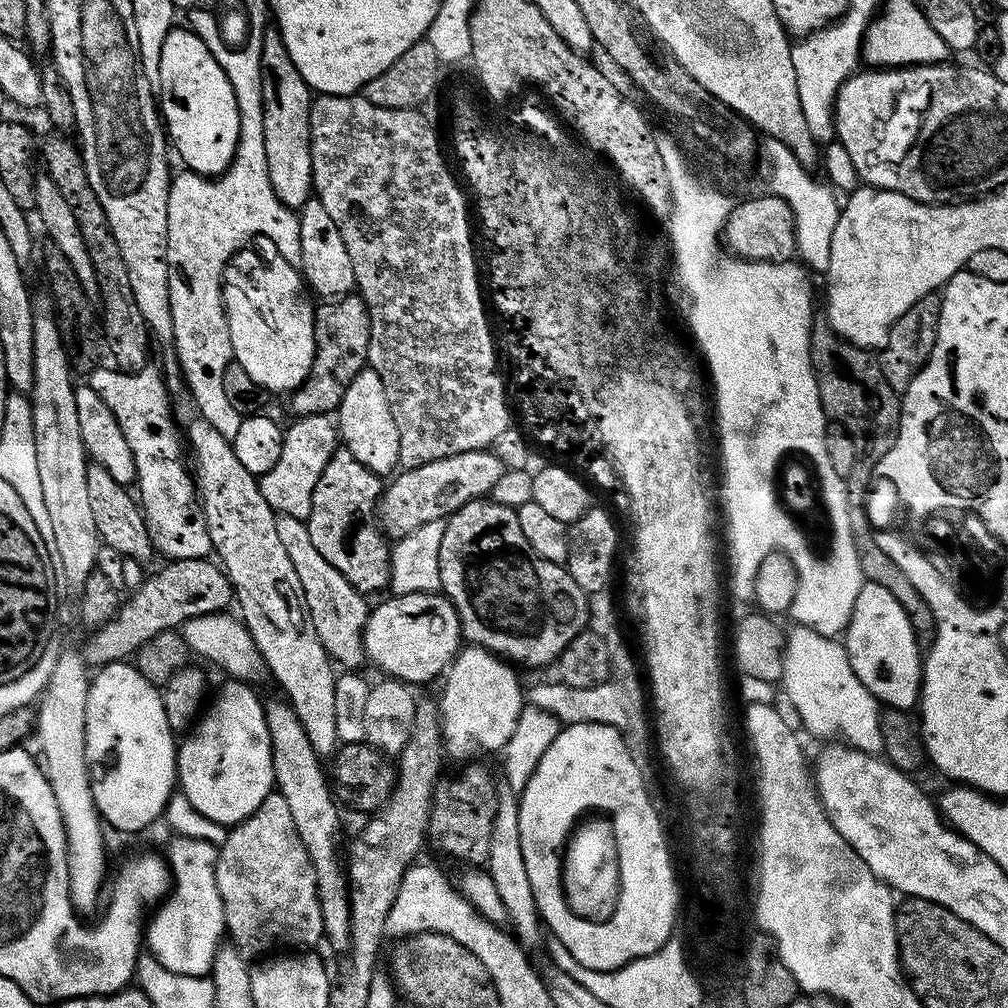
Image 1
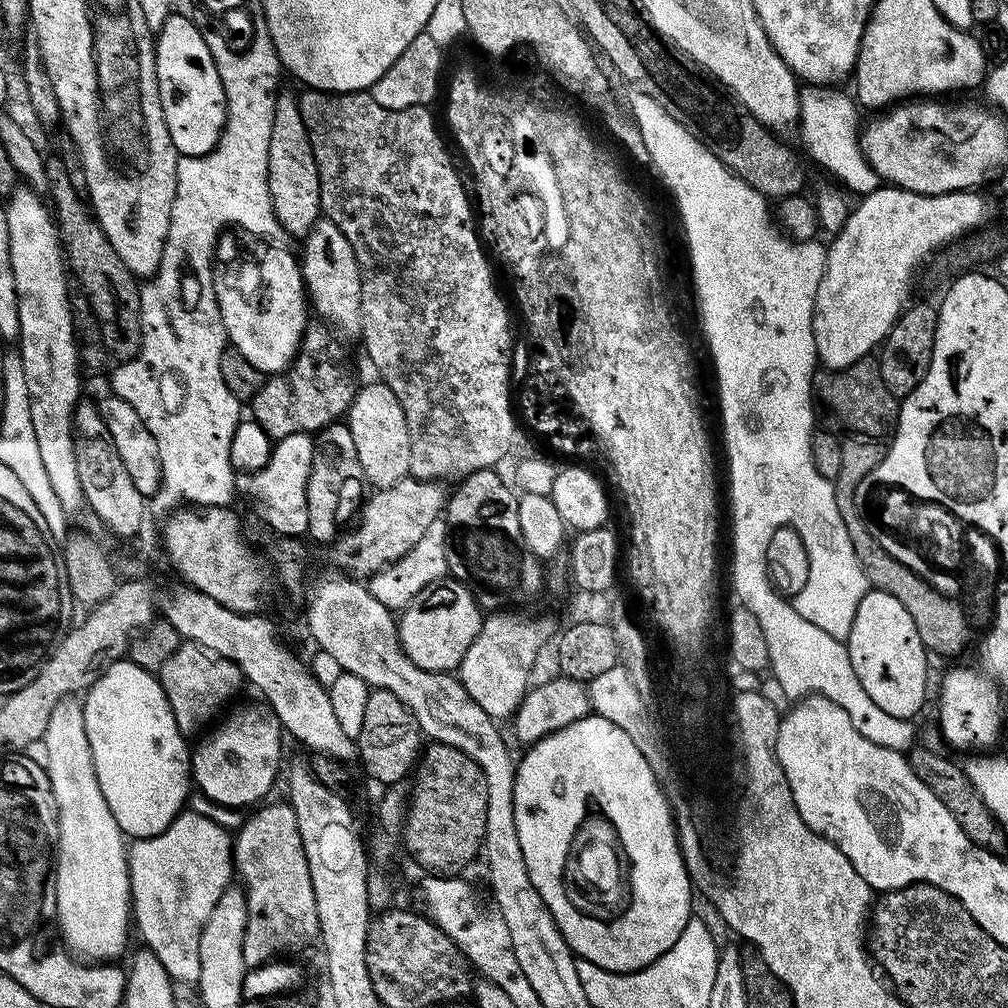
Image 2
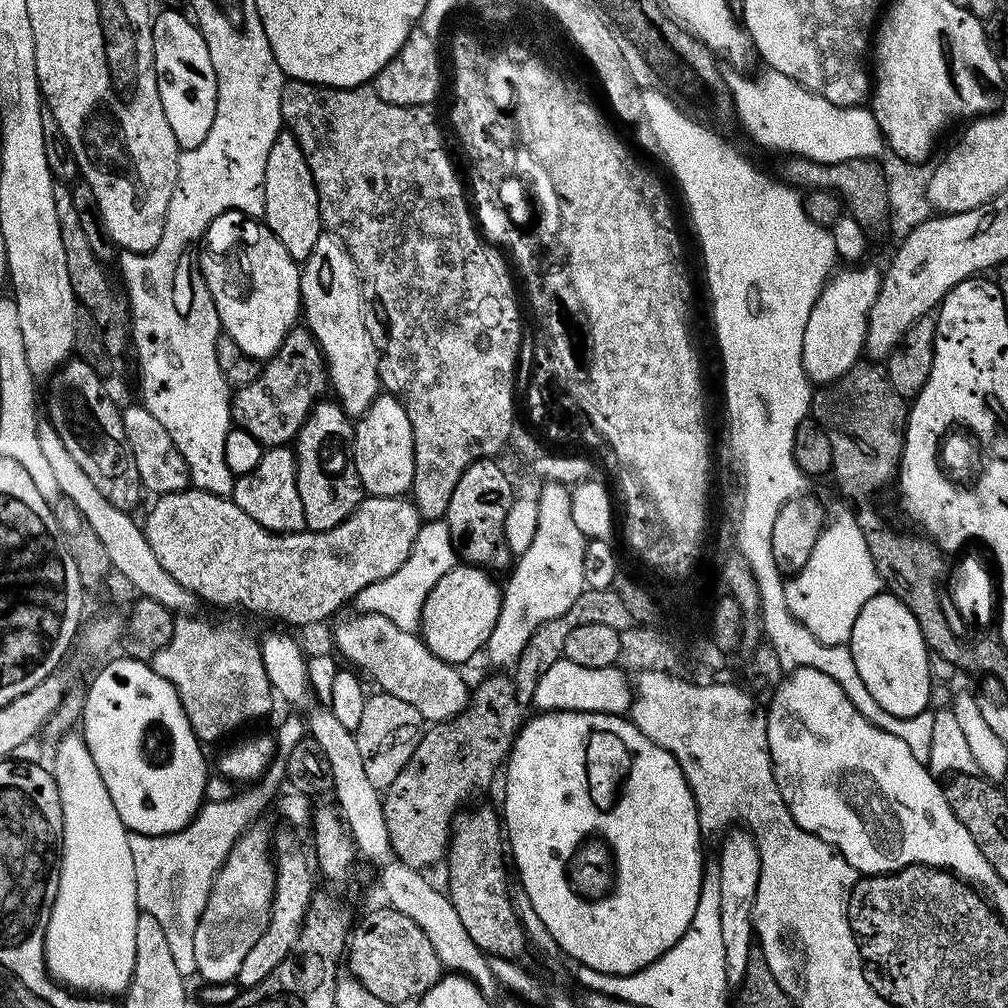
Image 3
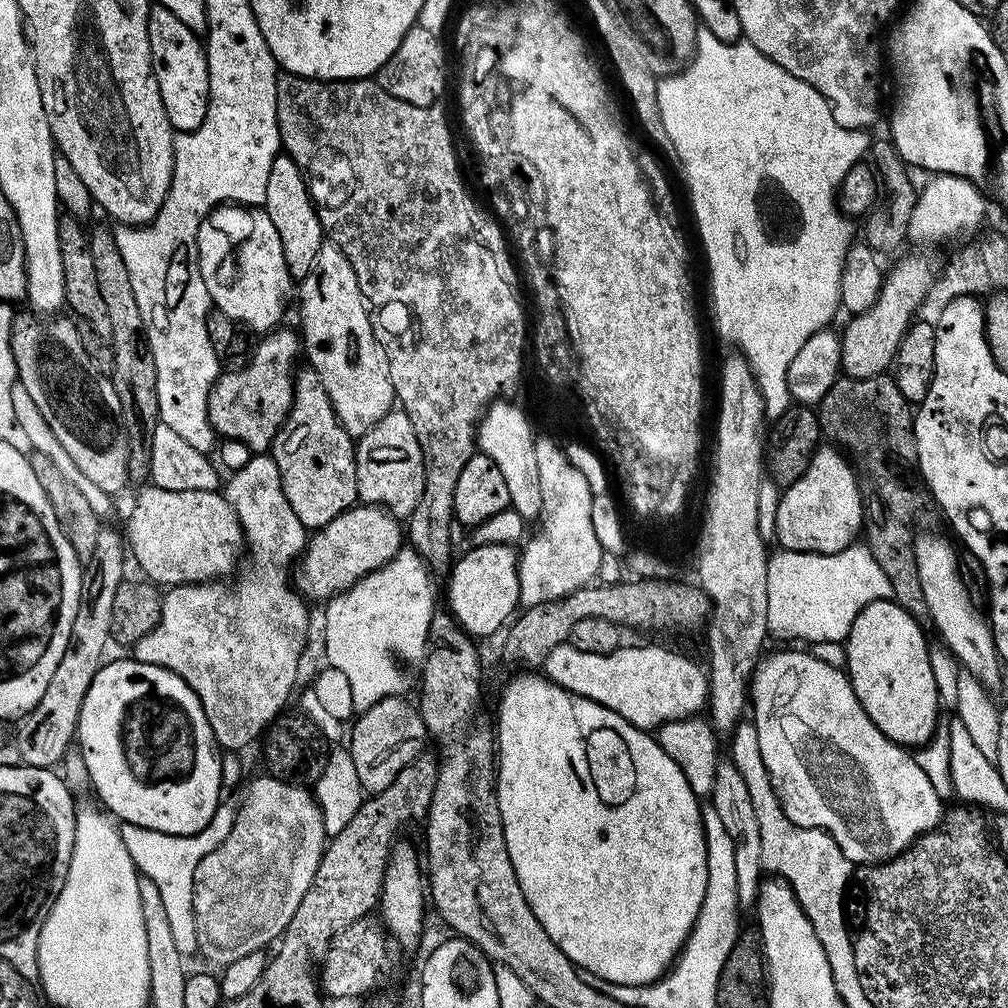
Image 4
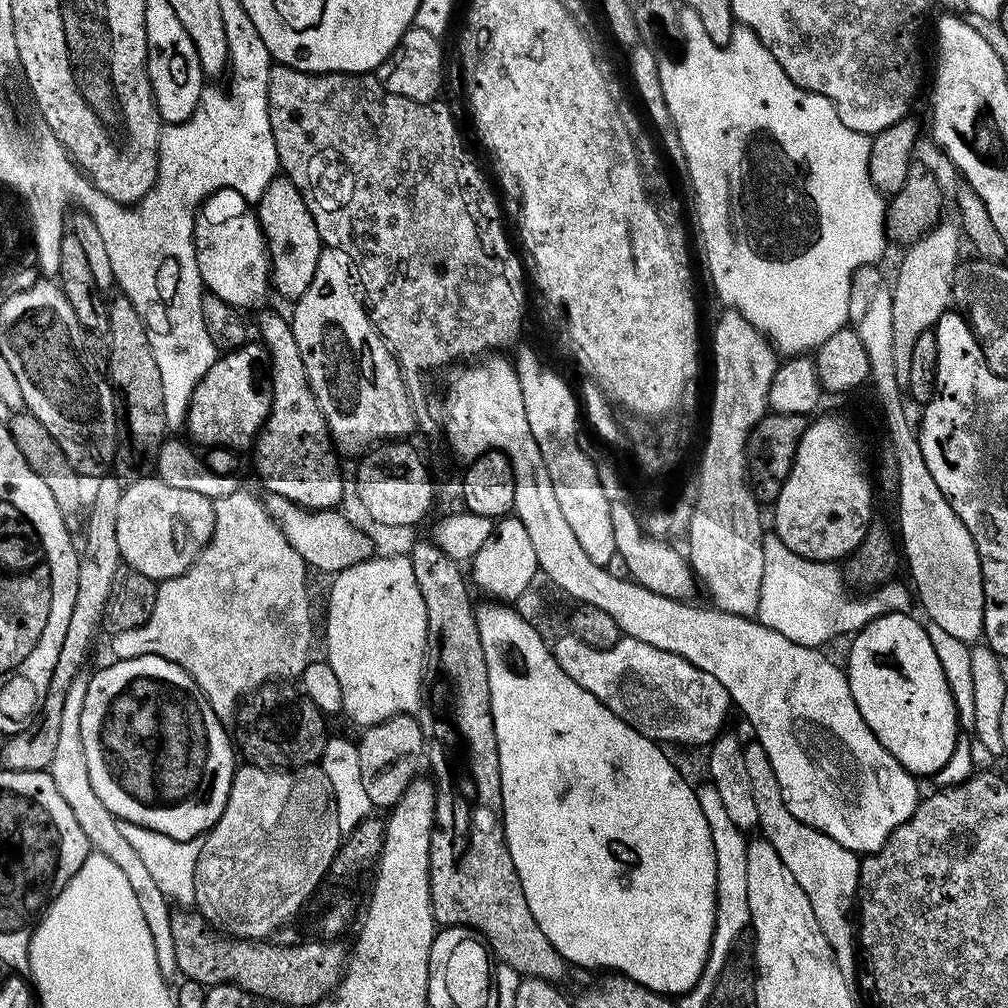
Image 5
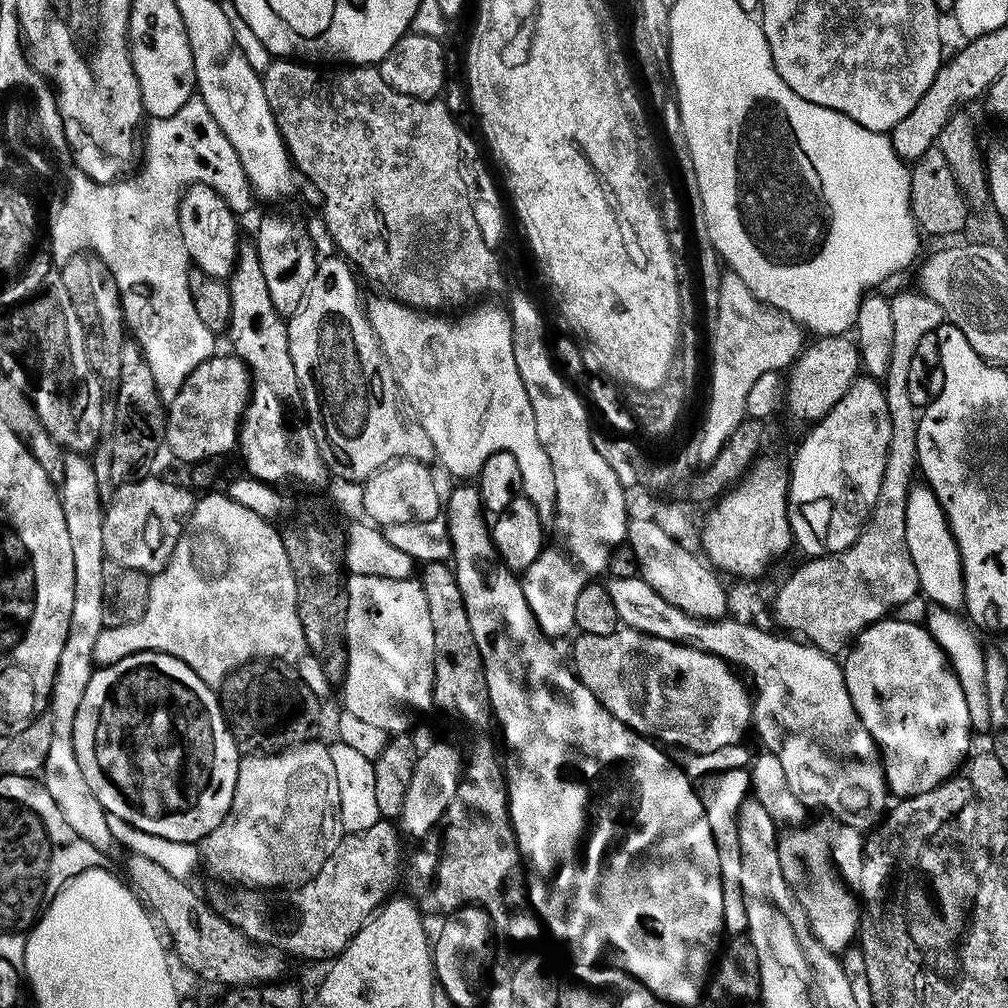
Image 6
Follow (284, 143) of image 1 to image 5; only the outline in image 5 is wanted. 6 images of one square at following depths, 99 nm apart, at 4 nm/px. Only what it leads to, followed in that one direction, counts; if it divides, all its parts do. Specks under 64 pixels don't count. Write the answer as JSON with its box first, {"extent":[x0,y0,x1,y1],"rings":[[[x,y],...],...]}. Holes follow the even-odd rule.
{"extent":[254,174,322,302],"rings":[[[278,174],[270,186],[266,186],[254,211],[260,219],[260,229],[264,231],[264,242],[268,246],[271,287],[289,302],[300,300],[310,282],[314,282],[314,270],[318,270],[318,258],[322,251],[318,226],[308,209],[305,193],[294,186],[287,176]]]}

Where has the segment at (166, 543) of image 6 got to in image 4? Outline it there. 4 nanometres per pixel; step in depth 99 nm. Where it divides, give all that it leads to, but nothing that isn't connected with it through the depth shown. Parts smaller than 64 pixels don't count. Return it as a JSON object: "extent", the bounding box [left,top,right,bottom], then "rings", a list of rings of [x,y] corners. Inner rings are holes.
{"extent":[126,486,246,586],"rings":[[[155,486],[141,487],[139,492],[140,497],[128,516],[126,544],[131,559],[136,559],[137,566],[145,572],[141,573],[151,583],[157,586],[202,584],[231,577],[237,571],[246,541],[236,511],[223,494],[210,490],[178,493]]]}

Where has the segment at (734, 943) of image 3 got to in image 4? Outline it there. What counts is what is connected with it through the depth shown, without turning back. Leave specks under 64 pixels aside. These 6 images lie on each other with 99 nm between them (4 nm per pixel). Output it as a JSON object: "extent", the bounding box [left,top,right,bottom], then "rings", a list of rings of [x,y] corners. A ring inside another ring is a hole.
{"extent":[710,762,765,909],"rings":[[[720,762],[716,765],[710,806],[718,810],[718,819],[722,821],[722,827],[726,829],[731,841],[734,842],[734,867],[738,874],[738,902],[741,909],[751,909],[755,905],[756,896],[760,893],[762,877],[765,875],[762,866],[762,837],[759,834],[757,815],[754,814],[746,781],[731,762],[725,762],[725,764]]]}

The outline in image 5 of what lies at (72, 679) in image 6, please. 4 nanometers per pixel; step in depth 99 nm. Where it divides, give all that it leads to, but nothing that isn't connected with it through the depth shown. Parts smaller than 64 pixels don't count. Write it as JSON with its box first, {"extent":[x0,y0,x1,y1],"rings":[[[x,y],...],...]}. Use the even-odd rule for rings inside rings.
{"extent":[46,674,178,978],"rings":[[[79,674],[70,683],[66,702],[63,703],[58,746],[55,747],[53,761],[46,771],[52,777],[54,786],[58,786],[58,794],[62,794],[66,806],[74,810],[74,818],[78,818],[78,826],[82,826],[89,845],[106,858],[110,858],[110,862],[114,862],[114,866],[118,866],[118,870],[126,874],[126,879],[130,881],[134,890],[134,898],[138,898],[138,907],[141,908],[142,918],[150,930],[150,938],[154,941],[154,958],[158,958],[158,970],[162,970],[166,978],[172,978],[172,975],[175,977],[178,972],[178,954],[174,954],[173,905],[149,873],[149,868],[145,867],[141,856],[118,830],[116,815],[106,810],[106,806],[102,806],[102,798],[98,798],[98,794],[94,794],[94,786],[90,786],[90,770],[86,770],[86,750],[82,750],[82,706],[86,702],[88,682],[87,675]]]}

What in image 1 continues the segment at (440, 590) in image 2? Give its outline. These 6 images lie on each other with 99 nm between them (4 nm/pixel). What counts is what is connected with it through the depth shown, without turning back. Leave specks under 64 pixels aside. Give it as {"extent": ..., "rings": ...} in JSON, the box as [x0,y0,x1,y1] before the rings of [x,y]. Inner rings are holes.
{"extent":[363,591,462,686],"rings":[[[443,591],[389,597],[369,611],[365,622],[363,647],[367,659],[372,659],[385,677],[402,680],[405,684],[419,686],[436,675],[439,677],[462,647],[460,619],[452,601]]]}

